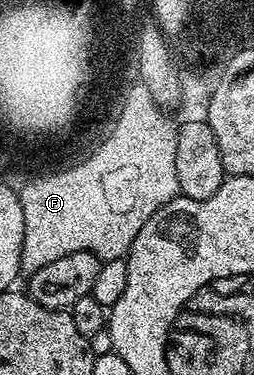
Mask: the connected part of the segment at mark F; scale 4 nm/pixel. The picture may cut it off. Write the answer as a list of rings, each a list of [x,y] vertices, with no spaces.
[[[137,85],[125,97],[125,102],[121,105],[121,114],[112,122],[113,129],[108,130],[109,138],[106,142],[96,146],[97,150],[90,155],[86,161],[78,160],[70,170],[65,170],[63,175],[48,177],[48,180],[37,181],[36,184],[29,186],[25,191],[25,198],[21,200],[23,207],[23,251],[21,252],[21,273],[28,275],[39,271],[39,267],[47,267],[47,263],[55,263],[55,259],[63,259],[63,255],[71,255],[71,251],[87,251],[93,249],[96,237],[101,237],[101,249],[99,248],[99,256],[102,262],[120,261],[126,256],[131,247],[131,243],[135,243],[135,235],[139,235],[139,231],[143,231],[143,223],[147,223],[147,219],[151,219],[151,215],[155,215],[155,211],[159,211],[159,207],[163,207],[167,203],[171,203],[171,199],[179,196],[179,179],[175,179],[175,139],[177,138],[178,122],[172,121],[173,117],[165,112],[155,103],[151,97],[151,88]]]

